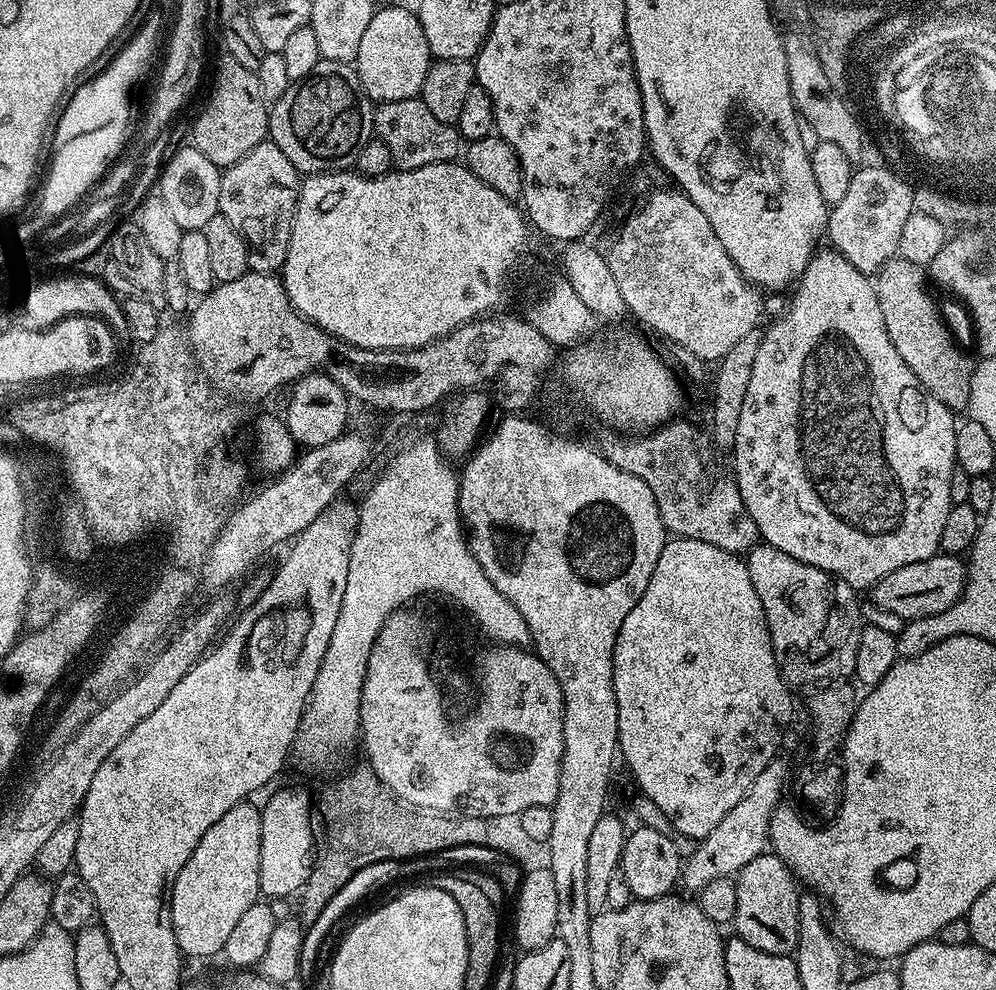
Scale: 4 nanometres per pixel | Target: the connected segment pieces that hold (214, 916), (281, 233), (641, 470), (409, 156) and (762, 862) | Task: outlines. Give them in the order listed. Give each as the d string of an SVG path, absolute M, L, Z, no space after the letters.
M252 802L235 804L206 834L202 834L202 842L194 846L194 854L186 858L186 866L178 870L176 879L170 885L170 907L172 909L172 925L174 938L178 942L181 953L185 957L212 956L223 953L226 938L232 927L242 918L245 910L261 899L260 890L260 851L262 850L262 818L260 808Z
M265 138L261 144L254 146L250 154L246 154L236 164L231 164L223 169L220 174L220 189L218 190L218 202L220 203L219 215L225 216L248 241L251 251L248 254L248 263L256 270L280 270L284 267L284 259L288 253L288 239L292 233L292 219L296 213L296 203L300 197L302 183L301 173L278 150L278 146L270 138Z
M673 419L664 425L663 428L657 428L651 434L608 434L612 436L604 436L598 443L598 450L605 458L614 466L618 466L618 470L626 470L626 474L634 474L634 478L642 478L642 482L646 482L646 486L650 486L650 494L654 494L654 502L658 502L658 514L664 523L665 533L671 534L676 538L685 540L701 540L702 542L710 542L714 546L718 546L727 552L737 554L746 554L760 540L760 531L758 526L754 526L754 518L750 518L750 510L746 510L746 502L742 502L742 494L738 490L735 479L731 475L719 476L716 468L712 465L712 452L714 453L714 445L710 439L709 433L704 432L700 428L695 428L688 420Z
M419 98L395 100L380 104L374 112L374 132L381 142L390 149L393 165L397 169L430 166L438 162L452 162L462 152L462 137L455 127L438 122L430 109Z
M765 854L754 858L754 862L748 862L736 873L734 879L738 894L738 906L732 919L734 929L736 928L735 935L757 948L759 952L792 956L800 933L798 902L802 892L786 862L782 862L778 855Z

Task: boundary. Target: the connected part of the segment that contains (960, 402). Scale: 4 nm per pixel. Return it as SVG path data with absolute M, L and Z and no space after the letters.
M893 258L884 263L884 267L874 276L878 306L882 306L882 322L886 322L886 334L890 334L894 350L902 354L902 362L914 370L924 389L934 394L934 398L938 398L938 402L947 408L964 410L967 409L970 398L974 360L952 341L952 336L924 285L924 276L926 280L925 269L914 262Z

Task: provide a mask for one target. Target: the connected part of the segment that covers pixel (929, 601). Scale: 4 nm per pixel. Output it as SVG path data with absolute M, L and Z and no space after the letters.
M937 554L922 562L910 562L910 566L902 566L902 570L894 570L894 574L886 574L870 590L871 603L882 610L890 610L898 614L905 622L921 620L927 616L942 614L958 598L964 595L964 586L968 582L968 569L960 556Z

